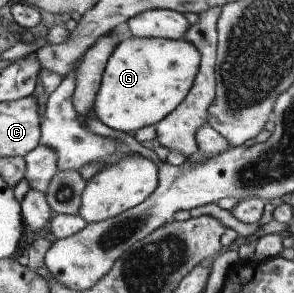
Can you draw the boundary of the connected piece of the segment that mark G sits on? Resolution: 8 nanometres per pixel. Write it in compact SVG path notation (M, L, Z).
M130 37L118 42L102 71L92 113L104 126L129 134L143 126L155 125L188 94L199 58L198 50L183 38Z

